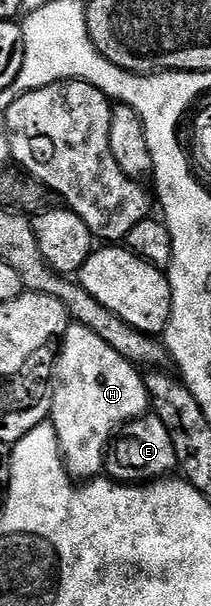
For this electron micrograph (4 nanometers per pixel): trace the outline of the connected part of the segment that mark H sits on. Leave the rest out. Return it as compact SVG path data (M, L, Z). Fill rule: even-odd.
M70 324L57 354L53 402L48 416L55 427L61 458L65 460L69 476L74 479L96 478L104 470L105 451L118 430L136 417L146 416L150 409L142 370L123 359L115 347L107 347L95 331Z

